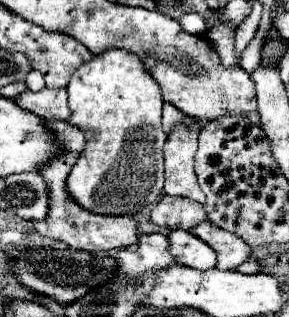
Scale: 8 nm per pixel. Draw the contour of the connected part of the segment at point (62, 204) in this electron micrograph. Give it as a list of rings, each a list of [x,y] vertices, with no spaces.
[[[45,120],[57,134],[59,138],[63,138],[63,142],[67,142],[67,158],[61,158],[59,162],[55,162],[55,166],[47,166],[47,170],[39,172],[43,174],[49,182],[51,182],[51,210],[47,214],[47,218],[43,222],[37,222],[35,228],[37,232],[41,232],[47,238],[53,240],[61,240],[65,244],[69,244],[75,250],[85,250],[85,252],[105,252],[105,250],[113,250],[113,248],[127,248],[131,244],[137,242],[137,222],[133,220],[133,216],[105,216],[105,214],[91,214],[87,210],[83,210],[81,206],[75,206],[75,202],[71,202],[71,198],[67,198],[65,192],[65,180],[67,174],[73,168],[73,162],[77,160],[79,150],[83,150],[87,138],[83,134],[83,130],[79,130],[79,126],[73,126],[69,122],[53,122],[53,120]]]

